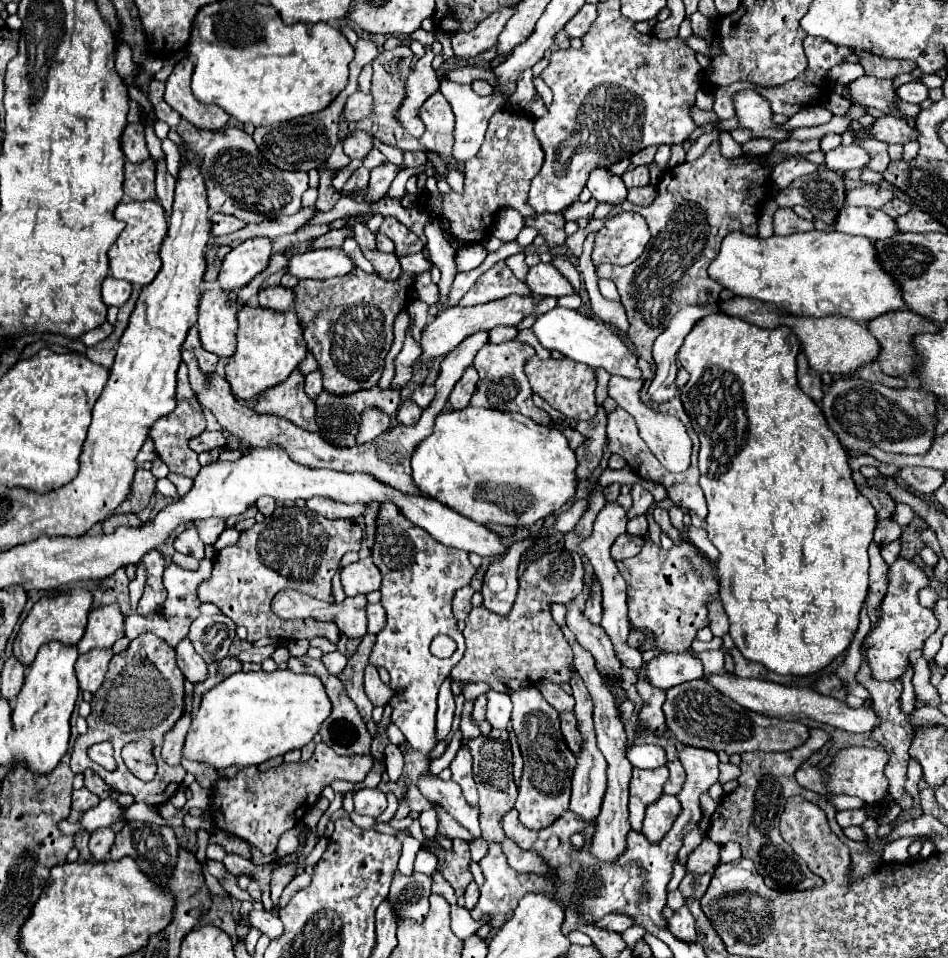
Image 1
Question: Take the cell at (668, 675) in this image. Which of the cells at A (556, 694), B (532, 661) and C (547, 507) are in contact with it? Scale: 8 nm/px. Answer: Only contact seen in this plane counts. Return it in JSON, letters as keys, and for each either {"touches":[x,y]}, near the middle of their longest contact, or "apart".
{"A":"apart","B":"apart","C":"apart"}

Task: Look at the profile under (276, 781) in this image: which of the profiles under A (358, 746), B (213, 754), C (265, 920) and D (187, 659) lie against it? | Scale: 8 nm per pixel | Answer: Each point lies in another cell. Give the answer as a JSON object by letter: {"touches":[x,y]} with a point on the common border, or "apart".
{"A":{"touches":[342,755]},"B":{"touches":[249,765]},"C":"apart","D":"apart"}

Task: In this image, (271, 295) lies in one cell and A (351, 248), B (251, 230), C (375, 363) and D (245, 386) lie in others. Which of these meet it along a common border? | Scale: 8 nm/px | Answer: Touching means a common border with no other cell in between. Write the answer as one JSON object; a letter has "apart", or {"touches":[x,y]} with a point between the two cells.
{"A":"apart","B":"apart","C":{"touches":[295,298]},"D":{"touches":[272,309]}}

